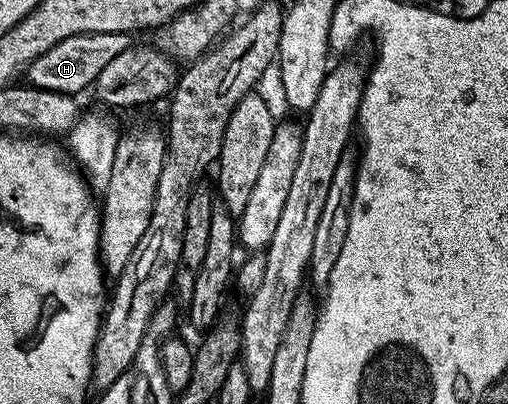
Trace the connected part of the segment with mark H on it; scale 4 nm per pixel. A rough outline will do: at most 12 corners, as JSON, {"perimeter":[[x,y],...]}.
{"perimeter":[[129,35],[70,36],[26,71],[39,90],[80,96]]}

